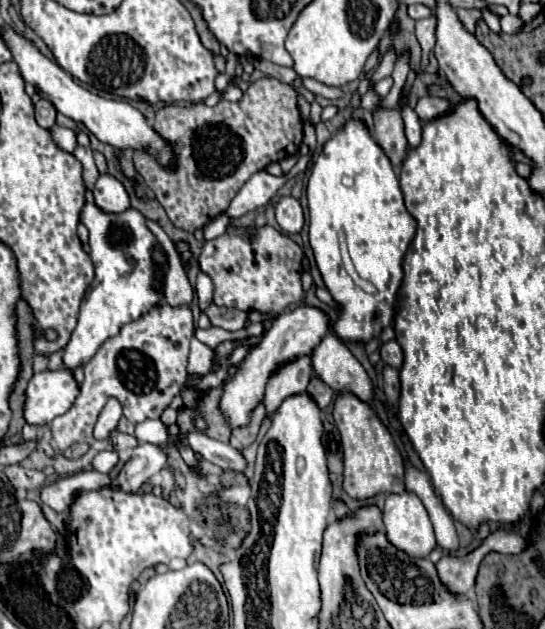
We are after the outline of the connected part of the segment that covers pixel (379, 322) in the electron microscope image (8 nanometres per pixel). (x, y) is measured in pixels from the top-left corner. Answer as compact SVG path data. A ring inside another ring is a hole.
M350 118L324 144L312 166L306 196L310 210L310 246L330 294L340 304L334 334L344 342L368 342L394 318L394 302L402 282L402 260L414 238L416 220L404 206L404 196L390 158L376 144L362 120ZM342 178L352 178L352 186L344 186ZM340 232L344 232L356 274L376 288L374 294L364 292L344 270Z

